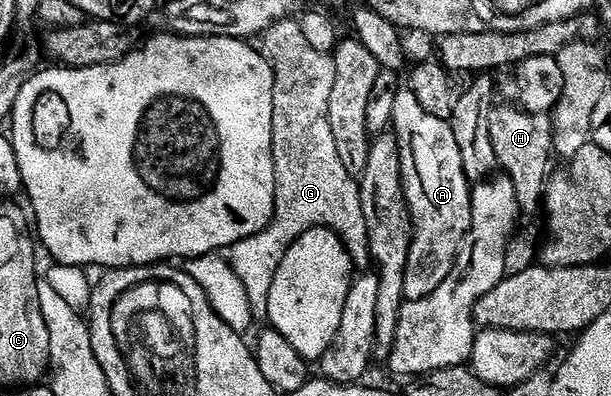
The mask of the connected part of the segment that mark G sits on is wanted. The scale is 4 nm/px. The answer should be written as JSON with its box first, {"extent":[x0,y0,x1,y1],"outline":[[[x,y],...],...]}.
{"extent":[226,19,370,319],"outline":[[[296,19],[274,23],[263,34],[262,41],[273,75],[272,154],[276,210],[266,228],[234,243],[226,251],[227,263],[234,275],[238,275],[242,287],[246,287],[246,299],[250,299],[252,316],[256,319],[267,318],[270,283],[282,263],[284,252],[307,229],[319,227],[338,234],[352,257],[353,266],[364,267],[370,261],[360,187],[357,178],[348,173],[342,159],[338,159],[338,147],[334,147],[334,135],[330,131],[328,104],[336,74],[332,58],[322,51],[314,51],[314,47],[306,43],[306,35],[302,35],[302,27]]]}

